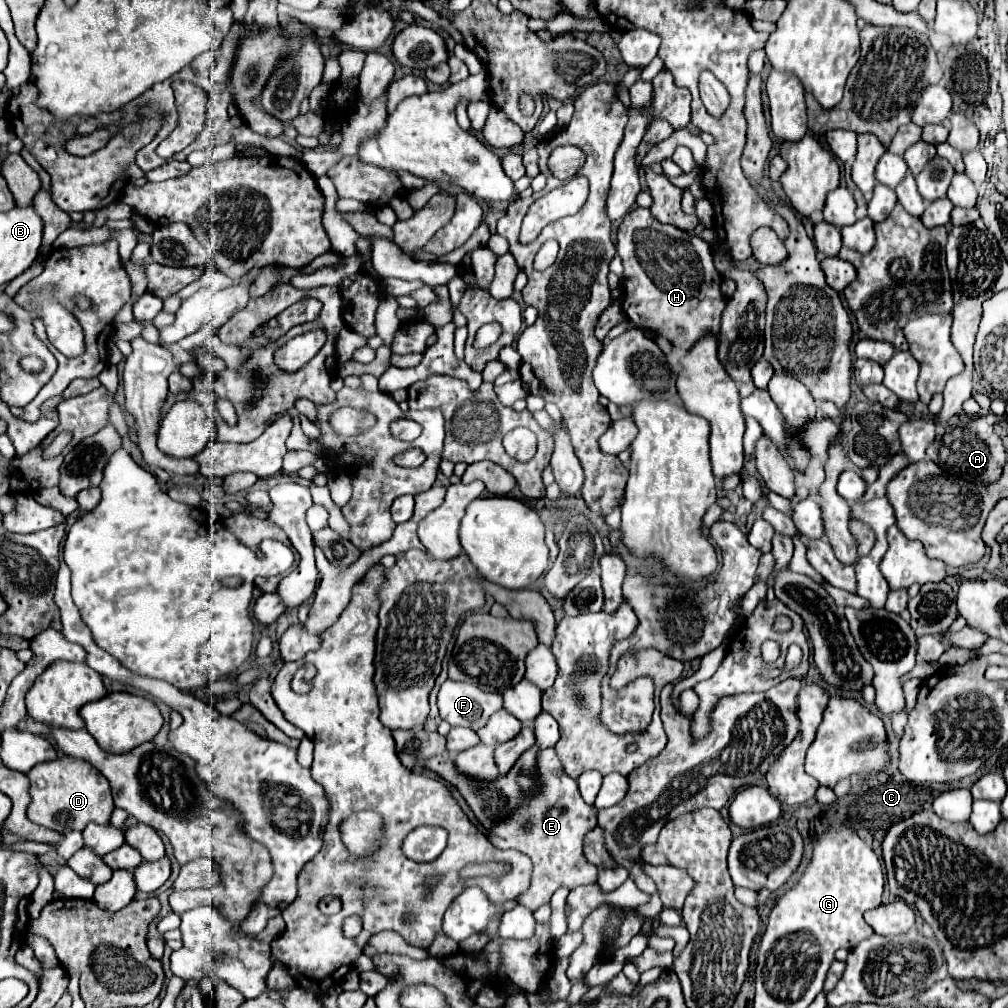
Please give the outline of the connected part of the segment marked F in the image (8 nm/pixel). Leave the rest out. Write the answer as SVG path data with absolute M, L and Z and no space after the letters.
M446 680L438 692L440 718L452 726L480 730L488 718L502 708L500 694L482 692L474 684Z

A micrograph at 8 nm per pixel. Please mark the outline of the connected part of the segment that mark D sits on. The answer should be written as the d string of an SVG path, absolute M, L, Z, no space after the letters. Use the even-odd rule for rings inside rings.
M64 756L34 766L28 772L28 778L32 794L28 818L34 824L66 834L72 830L84 830L88 822L96 822L102 826L110 822L114 810L110 784L106 782L106 778L102 778L102 774L98 774L98 770L94 770L94 766L86 766L86 762L78 762L76 758Z

